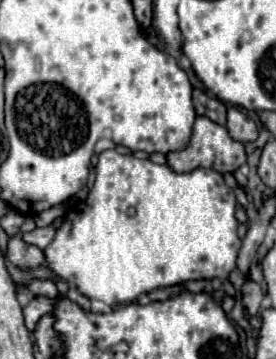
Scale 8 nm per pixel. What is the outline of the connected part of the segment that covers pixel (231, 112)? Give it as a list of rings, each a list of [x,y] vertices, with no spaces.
[[[230,107],[228,109],[228,133],[232,139],[240,141],[240,143],[248,143],[248,141],[256,141],[258,137],[258,127],[256,123],[238,107]]]

